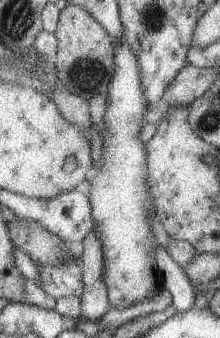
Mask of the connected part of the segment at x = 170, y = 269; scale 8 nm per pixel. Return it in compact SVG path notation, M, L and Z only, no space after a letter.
M156 245L153 253L158 268L163 272L162 288L172 294L173 305L177 308L177 312L191 309L197 294L189 276L163 245Z

